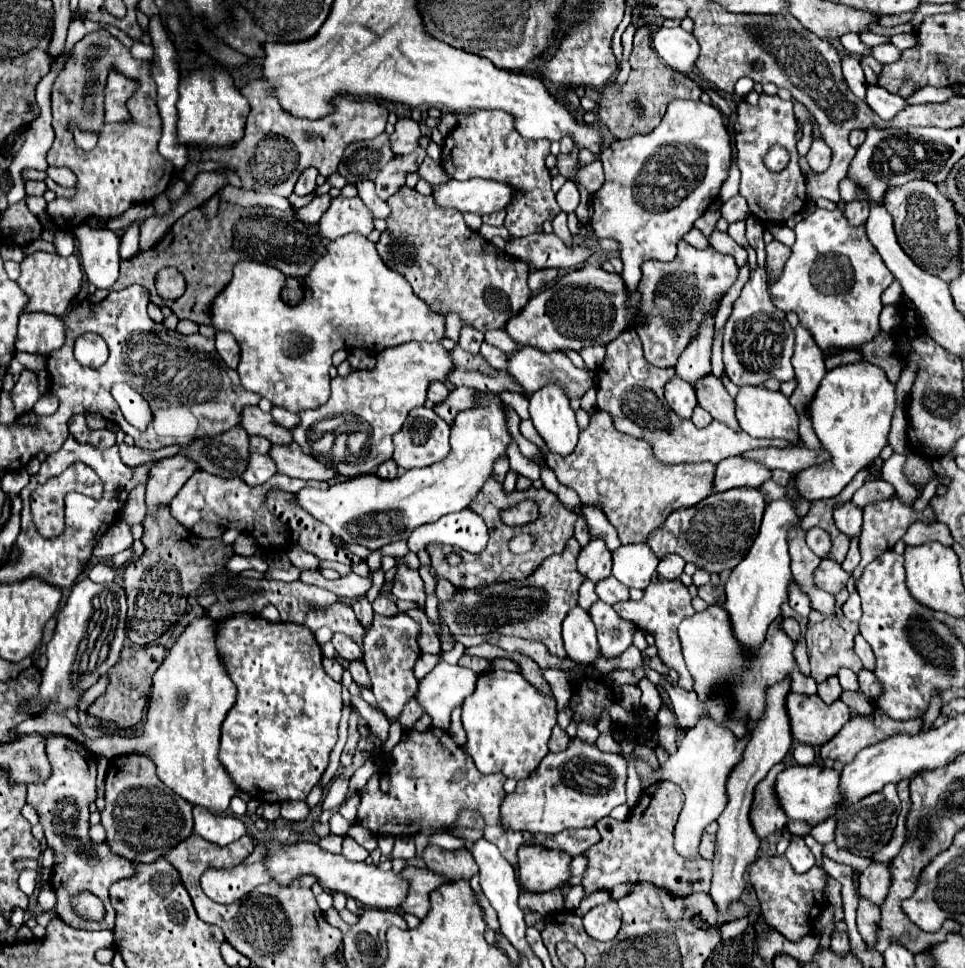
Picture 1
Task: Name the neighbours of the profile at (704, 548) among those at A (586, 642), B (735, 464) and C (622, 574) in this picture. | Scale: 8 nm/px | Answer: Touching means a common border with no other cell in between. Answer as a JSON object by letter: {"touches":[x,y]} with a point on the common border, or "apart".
{"A":"apart","B":{"touches":[735,487]},"C":{"touches":[652,551]}}

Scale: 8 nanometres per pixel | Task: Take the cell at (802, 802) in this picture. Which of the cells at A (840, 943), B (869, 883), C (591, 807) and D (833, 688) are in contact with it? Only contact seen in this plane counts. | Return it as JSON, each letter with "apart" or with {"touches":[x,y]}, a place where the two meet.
{"A":"apart","B":"apart","C":"apart","D":"apart"}

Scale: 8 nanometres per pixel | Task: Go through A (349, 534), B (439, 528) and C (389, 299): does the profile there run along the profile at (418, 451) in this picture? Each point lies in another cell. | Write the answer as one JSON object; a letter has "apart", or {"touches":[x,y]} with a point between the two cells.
{"A":{"touches":[437,461]},"B":"apart","C":"apart"}

